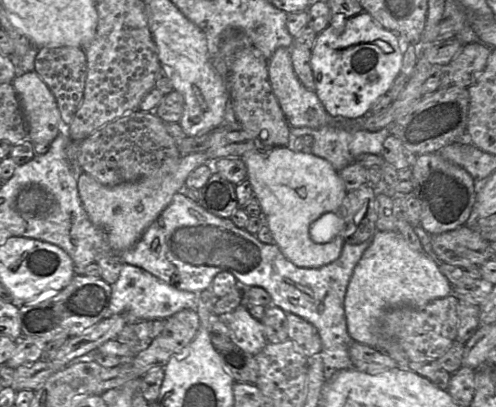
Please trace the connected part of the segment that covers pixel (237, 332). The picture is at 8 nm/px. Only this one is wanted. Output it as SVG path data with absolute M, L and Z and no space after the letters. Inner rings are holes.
M244 305L217 316L228 325L232 341L253 356L260 353L268 343L261 321L253 318Z

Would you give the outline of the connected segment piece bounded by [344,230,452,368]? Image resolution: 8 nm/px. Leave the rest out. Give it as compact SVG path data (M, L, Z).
M396 230L377 231L356 265L346 291L344 309L348 334L353 341L385 352L400 366L407 368L408 361L399 343L394 339L384 339L377 334L376 325L379 319L389 309L403 306L421 308L435 299L444 298L450 294L452 294L452 286L449 281L440 272L437 263L424 251L413 249Z

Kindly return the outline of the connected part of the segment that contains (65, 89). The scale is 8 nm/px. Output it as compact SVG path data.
M43 47L35 58L34 71L55 97L57 108L60 113L62 126L69 126L79 108L85 88L87 76L87 59L83 48L79 47Z

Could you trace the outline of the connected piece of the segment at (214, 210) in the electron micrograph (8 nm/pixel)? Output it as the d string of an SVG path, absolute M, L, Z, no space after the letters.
M216 172L199 191L201 197L198 203L215 216L230 218L238 208L235 185Z

